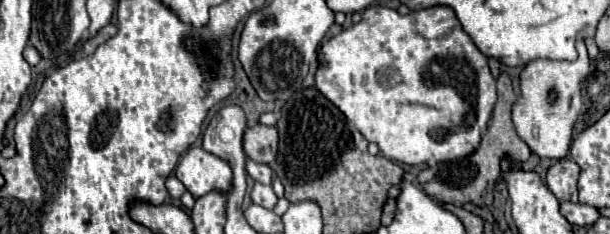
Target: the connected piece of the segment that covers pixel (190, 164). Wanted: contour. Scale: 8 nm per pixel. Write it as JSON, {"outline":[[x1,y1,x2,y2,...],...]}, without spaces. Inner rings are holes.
{"outline":[[191,147,185,157,181,157,175,175,195,199,211,191,229,195,233,185,233,171,229,169,229,163,201,147]]}

